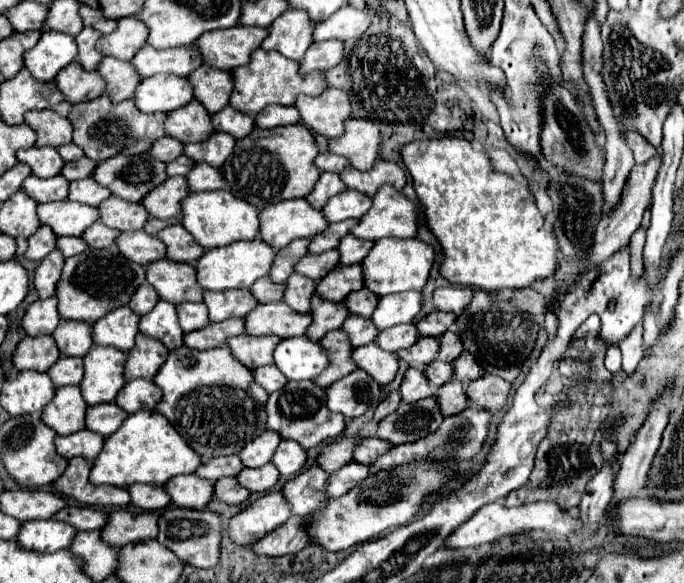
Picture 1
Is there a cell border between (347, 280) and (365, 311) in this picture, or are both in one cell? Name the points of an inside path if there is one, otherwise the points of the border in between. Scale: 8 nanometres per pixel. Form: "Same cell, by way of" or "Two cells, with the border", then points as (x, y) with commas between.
Two cells, with the border (342, 302), (343, 299), (347, 297), (349, 293), (364, 288)

